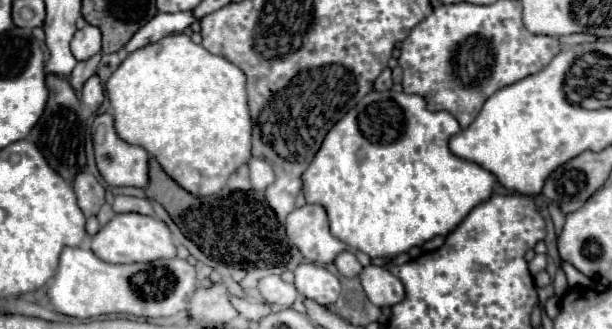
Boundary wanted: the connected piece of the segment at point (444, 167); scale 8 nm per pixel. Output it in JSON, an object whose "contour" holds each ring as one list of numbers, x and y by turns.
{"contour":[[374,90,326,134,314,160,302,174,304,198,308,204,320,204,326,210,330,232,352,250,362,250,370,258,396,258,434,236,450,234,478,202,492,194,496,178,482,166,462,160,448,150,450,136,458,132,460,126,452,114,430,112,416,94]]}

